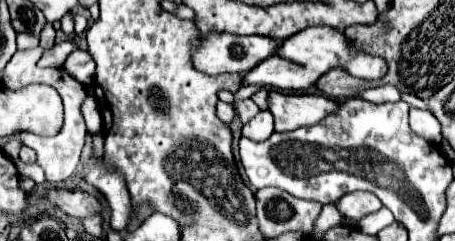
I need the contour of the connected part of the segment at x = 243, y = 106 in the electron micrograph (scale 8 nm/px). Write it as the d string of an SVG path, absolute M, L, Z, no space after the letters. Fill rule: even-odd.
M243 99L243 101L235 101L233 103L233 107L235 107L235 113L237 113L237 117L241 119L241 123L247 123L251 117L255 117L257 115L257 111L259 111L259 107L251 101L251 99Z

